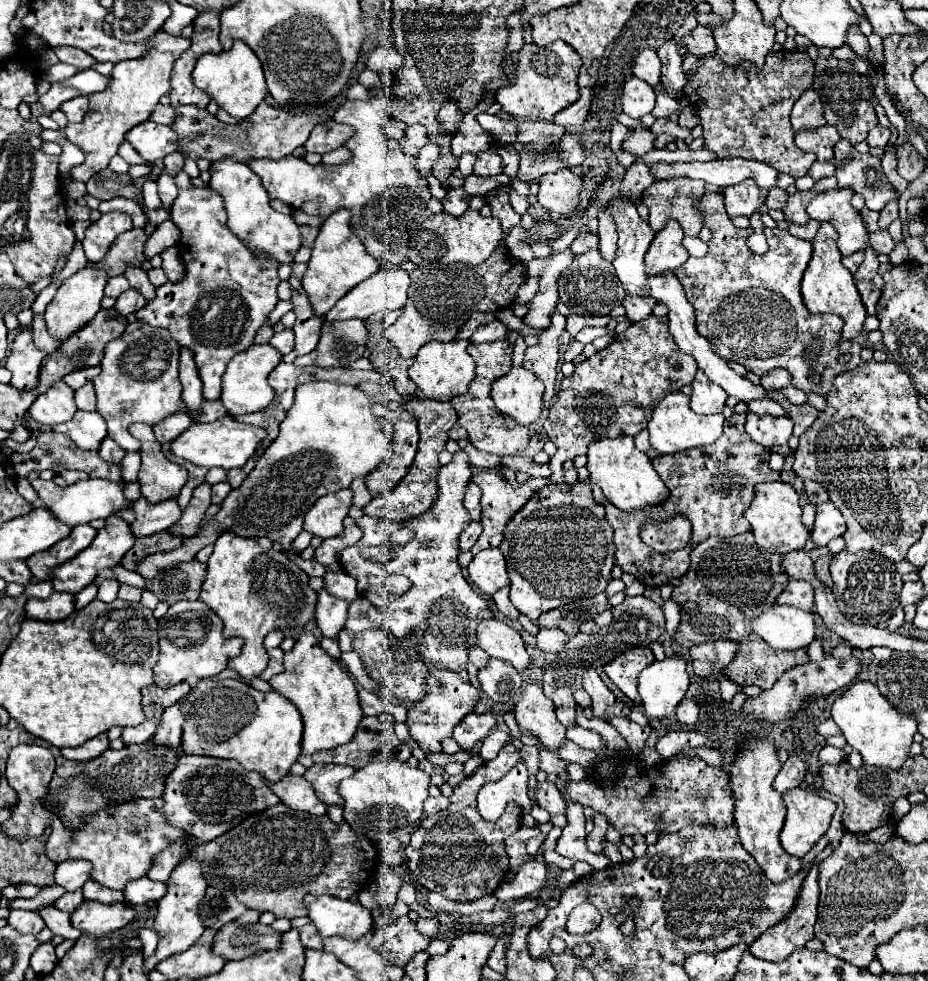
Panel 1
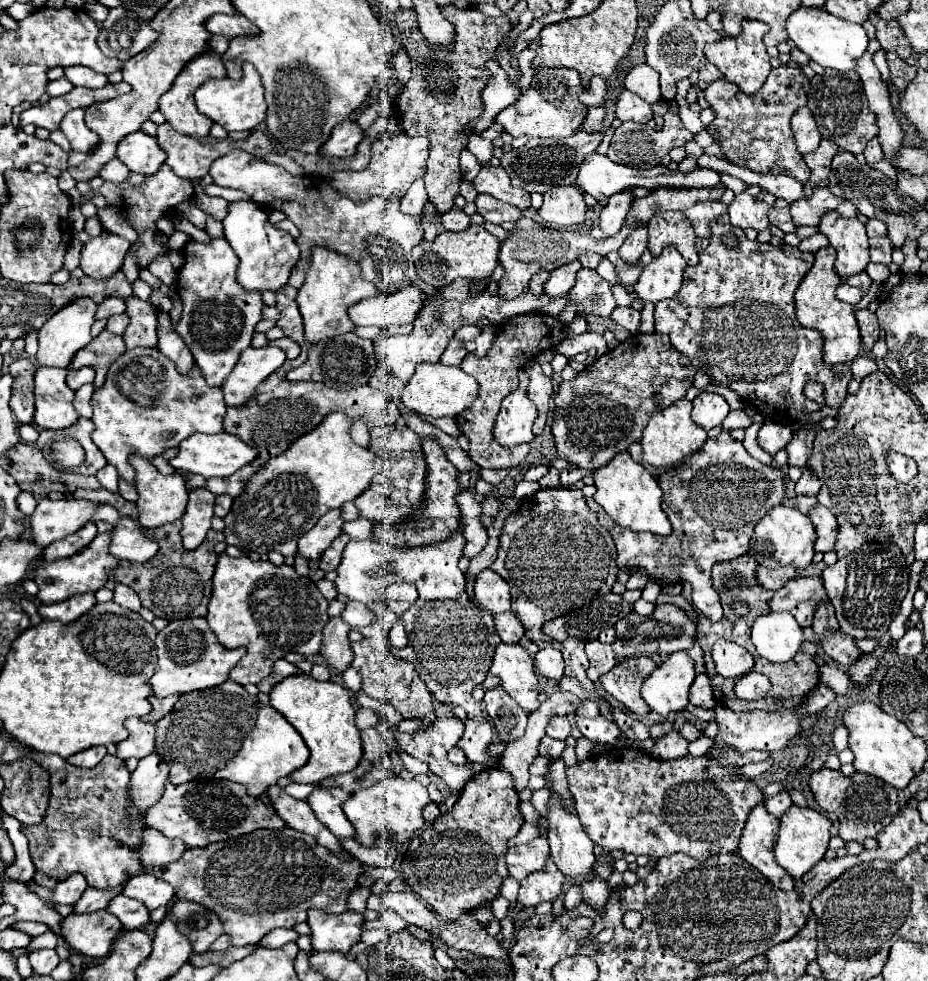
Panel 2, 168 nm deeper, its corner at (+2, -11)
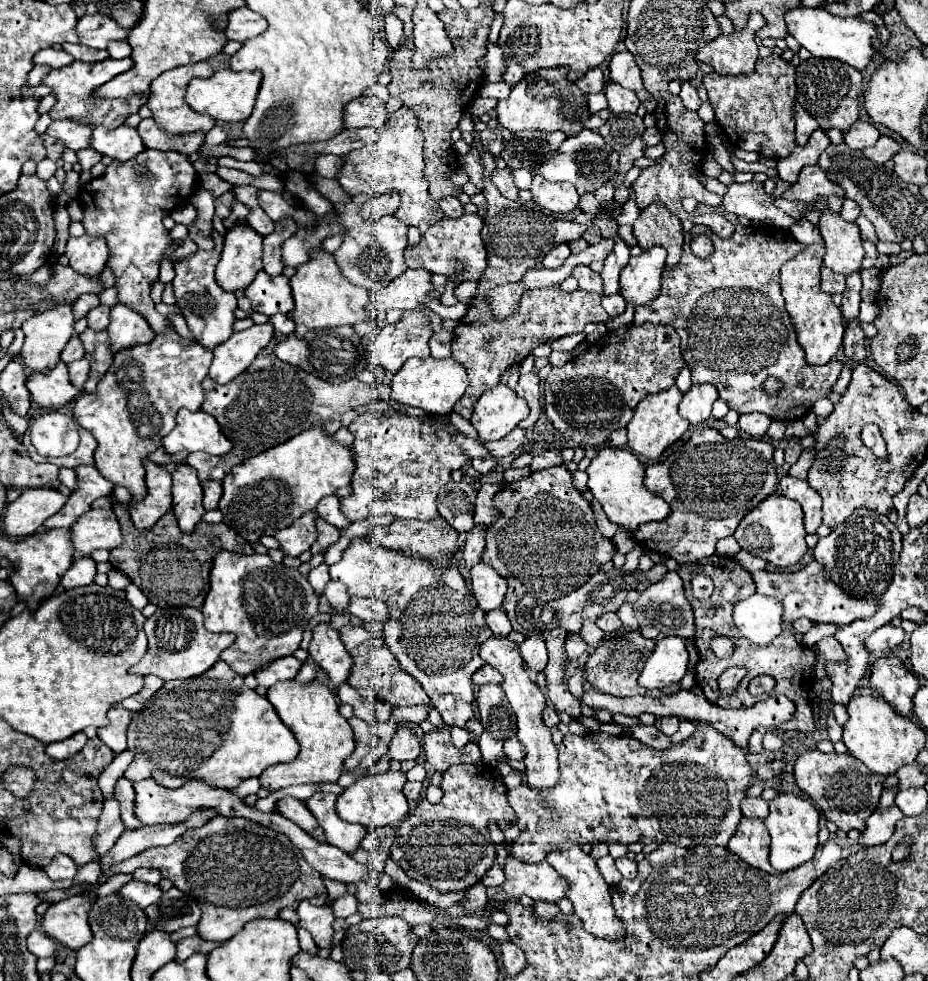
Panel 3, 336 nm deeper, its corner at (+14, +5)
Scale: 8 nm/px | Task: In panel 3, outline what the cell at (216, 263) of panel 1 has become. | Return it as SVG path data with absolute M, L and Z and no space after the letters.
M216 248L212 250L196 250L194 254L174 262L176 278L174 278L174 296L176 306L180 308L182 316L188 322L188 328L194 334L194 340L202 344L206 350L214 350L218 344L228 340L234 334L234 310L236 310L236 296L232 292L226 292L218 286L214 278L216 264L220 260L220 252Z

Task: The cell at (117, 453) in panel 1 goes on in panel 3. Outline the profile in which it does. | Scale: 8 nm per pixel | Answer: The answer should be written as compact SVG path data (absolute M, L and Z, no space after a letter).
M94 464L78 466L76 474L76 490L70 494L64 508L56 512L56 516L50 516L50 520L46 520L44 528L68 528L70 524L76 524L78 518L90 510L90 504L96 498L108 496L112 492L114 484L110 484L110 480L106 480L102 474L98 474L98 468Z

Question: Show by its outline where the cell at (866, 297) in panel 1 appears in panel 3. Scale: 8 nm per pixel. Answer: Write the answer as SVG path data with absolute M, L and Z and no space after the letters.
M850 318L846 322L846 332L844 332L844 354L850 360L850 364L858 364L866 358L864 340L866 340L866 334L860 328L860 320Z

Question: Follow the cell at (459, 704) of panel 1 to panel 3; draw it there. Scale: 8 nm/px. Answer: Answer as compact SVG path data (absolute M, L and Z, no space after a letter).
M434 728L422 736L422 750L428 764L438 770L446 772L454 764L478 764L482 760L478 744L466 744L462 750L456 750L450 744L448 728Z

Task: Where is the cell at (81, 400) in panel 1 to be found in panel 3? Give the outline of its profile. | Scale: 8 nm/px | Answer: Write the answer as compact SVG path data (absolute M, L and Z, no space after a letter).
M82 358L82 360L76 360L76 362L70 362L68 366L68 374L70 374L70 382L80 390L84 392L84 382L86 382L86 376L88 376L88 368L90 364Z

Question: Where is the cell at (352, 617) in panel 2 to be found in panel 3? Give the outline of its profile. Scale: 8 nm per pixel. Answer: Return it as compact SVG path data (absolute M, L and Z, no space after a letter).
M350 598L346 612L364 622L384 622L388 618L386 604L376 598Z

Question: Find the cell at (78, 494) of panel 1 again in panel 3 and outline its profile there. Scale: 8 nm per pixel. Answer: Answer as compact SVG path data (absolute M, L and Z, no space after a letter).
M28 488L18 500L10 502L4 514L4 532L14 538L26 538L54 516L68 496L56 488Z

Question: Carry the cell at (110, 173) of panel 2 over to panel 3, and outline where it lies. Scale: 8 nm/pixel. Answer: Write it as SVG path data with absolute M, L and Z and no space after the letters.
M92 148L80 150L80 152L76 152L76 156L78 156L78 160L80 160L82 170L90 170L96 162L100 162L100 160L102 160L102 154L100 154L100 152L94 152Z

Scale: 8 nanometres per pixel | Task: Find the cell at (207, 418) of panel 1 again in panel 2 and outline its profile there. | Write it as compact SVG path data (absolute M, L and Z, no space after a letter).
M134 348L120 356L118 362L110 366L106 384L94 392L92 406L92 422L96 426L92 432L92 440L102 450L106 462L118 470L118 478L124 482L134 482L134 468L128 464L130 454L152 460L154 456L164 454L168 448L176 448L186 436L192 436L196 432L218 434L222 430L222 418L226 414L222 388L208 386L198 366L194 366L188 374L180 374L174 362L170 362L156 348Z

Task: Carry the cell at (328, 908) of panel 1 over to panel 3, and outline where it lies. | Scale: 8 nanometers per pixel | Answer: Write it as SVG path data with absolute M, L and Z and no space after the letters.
M302 900L302 904L298 904L296 912L300 916L300 926L312 934L316 946L330 948L332 936L334 936L332 924L336 920L332 906L328 906L328 904L312 906L308 900Z

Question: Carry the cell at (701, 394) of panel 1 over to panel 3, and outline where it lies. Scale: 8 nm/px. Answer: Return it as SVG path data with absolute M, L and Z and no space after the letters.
M692 384L690 390L684 394L682 402L678 404L680 414L690 424L700 424L712 414L712 404L718 398L718 392L710 384Z

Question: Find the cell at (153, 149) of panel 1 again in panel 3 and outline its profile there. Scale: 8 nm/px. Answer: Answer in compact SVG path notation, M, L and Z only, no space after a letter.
M98 124L92 134L92 148L114 160L130 160L138 156L146 146L142 144L138 130L128 124L118 128L106 128Z

